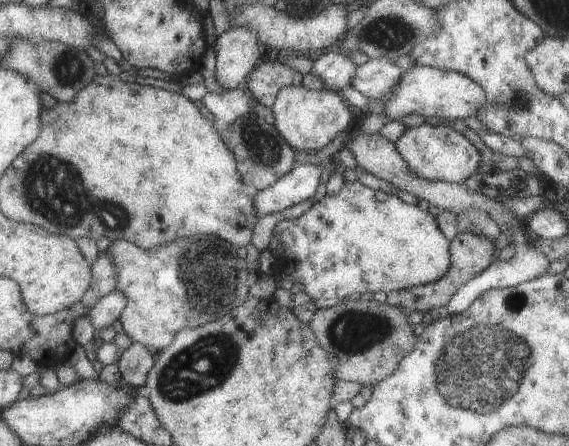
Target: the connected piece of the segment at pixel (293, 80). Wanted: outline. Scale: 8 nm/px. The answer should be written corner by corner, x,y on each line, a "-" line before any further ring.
266,57
248,74
247,88
259,104
273,108
279,90
285,86
299,86
303,75
274,57

